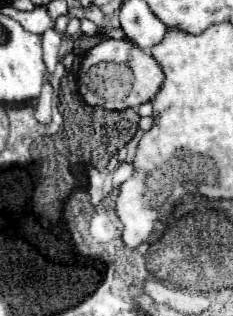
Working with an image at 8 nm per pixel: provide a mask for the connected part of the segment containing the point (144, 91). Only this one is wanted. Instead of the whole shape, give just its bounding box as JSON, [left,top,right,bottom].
[78,40,164,110]

